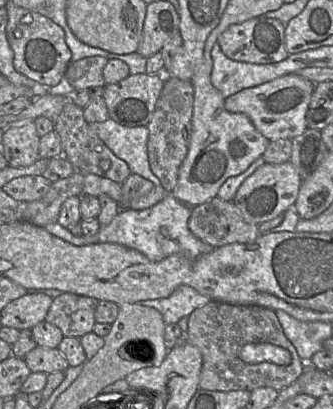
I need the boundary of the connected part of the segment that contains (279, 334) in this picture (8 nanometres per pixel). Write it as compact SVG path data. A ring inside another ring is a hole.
M211 300L189 315L188 342L197 347L203 359L199 388L210 391L253 391L261 387L280 392L302 375L306 363L283 332L275 311L259 305L238 305ZM250 343L271 343L287 349L292 361L287 366L270 362L248 364L240 357L241 348Z

